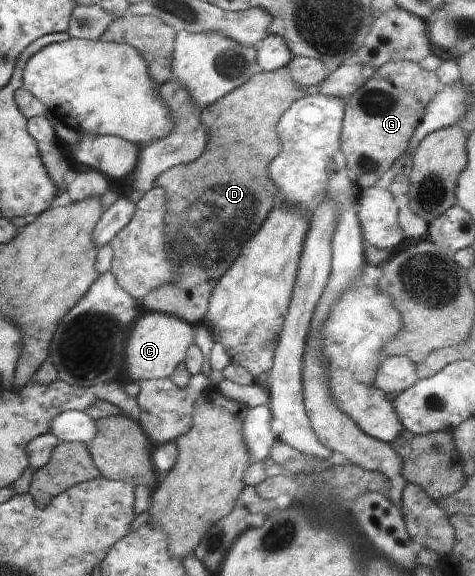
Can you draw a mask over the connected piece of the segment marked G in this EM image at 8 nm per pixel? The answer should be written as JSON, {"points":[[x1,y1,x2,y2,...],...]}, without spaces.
{"points":[[389,61,375,70,373,76,365,84,362,84,361,88,347,96,344,117,342,118,341,162,346,165,348,175,358,191,377,184,379,178,405,153,408,149,409,139,422,121,425,107,441,87,442,84,435,72,423,69,419,63]]}

